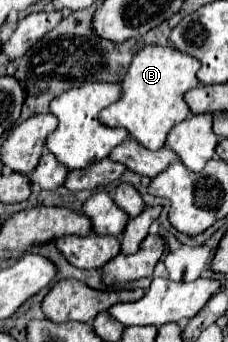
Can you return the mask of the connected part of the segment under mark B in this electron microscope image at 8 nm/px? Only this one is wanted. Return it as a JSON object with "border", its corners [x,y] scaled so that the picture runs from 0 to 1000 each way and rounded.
{"border":[[[649,132],[579,173],[553,225],[535,231],[535,284],[447,319],[439,348],[482,371],[544,371],[561,389],[649,436],[702,436],[728,424],[737,383],[833,336],[833,313],[807,295],[807,272],[868,254],[860,208],[877,178],[772,149],[763,137]]]}

